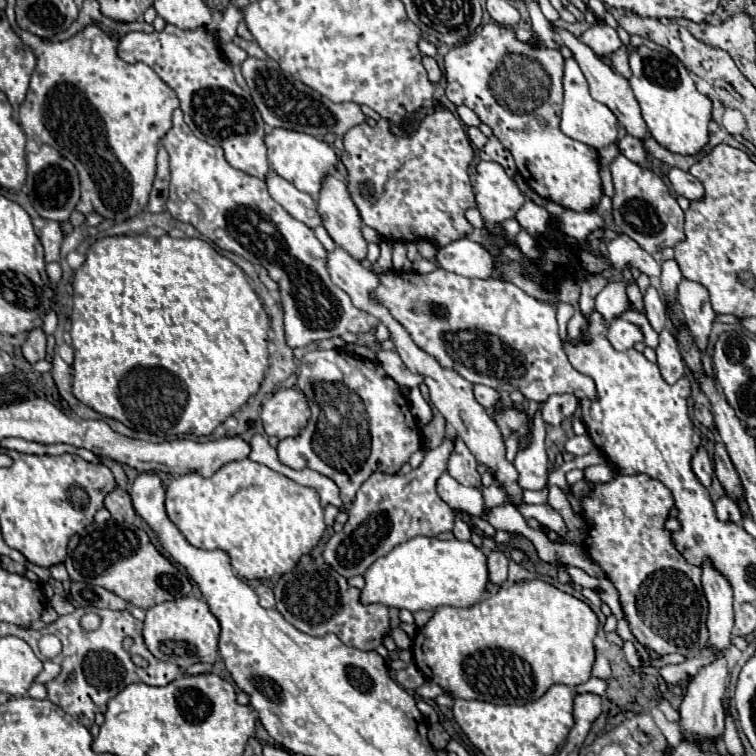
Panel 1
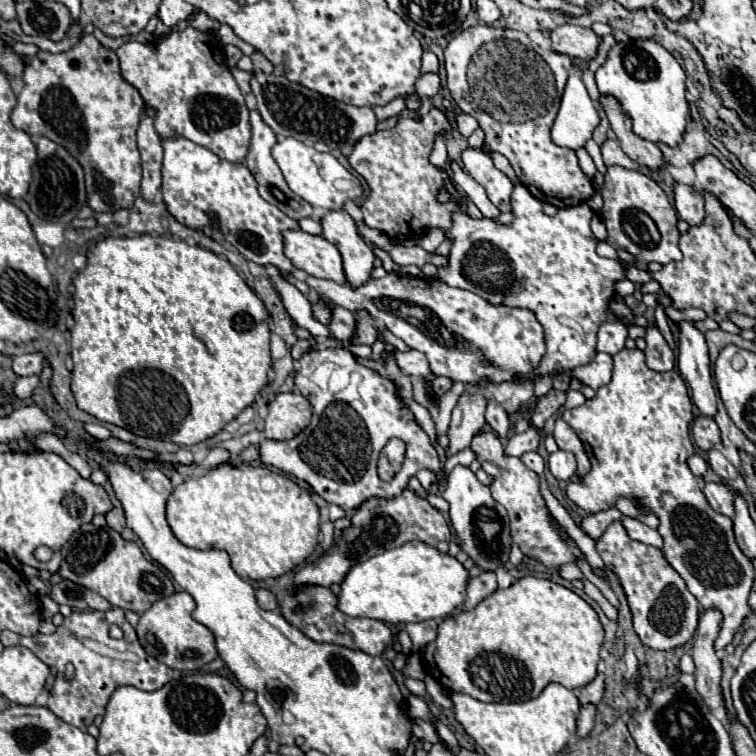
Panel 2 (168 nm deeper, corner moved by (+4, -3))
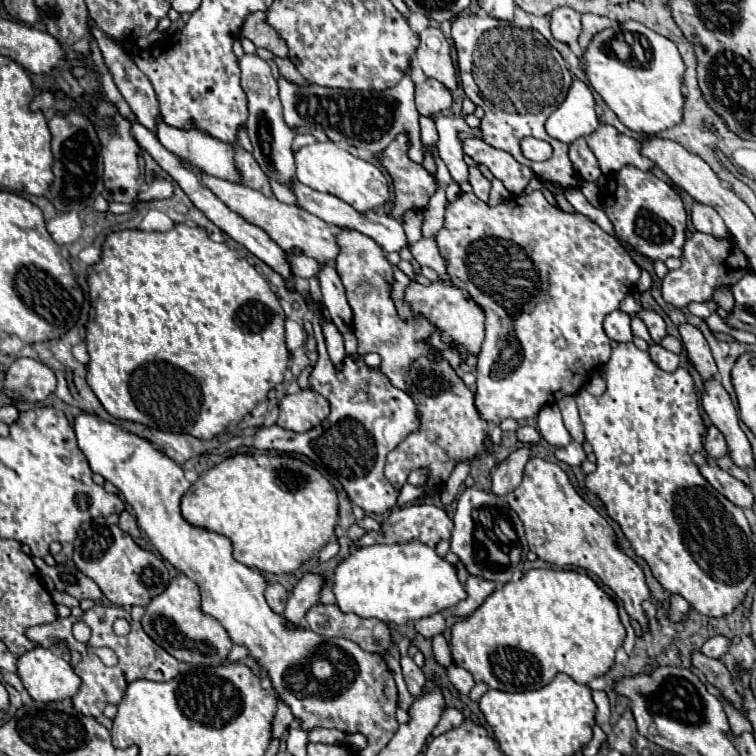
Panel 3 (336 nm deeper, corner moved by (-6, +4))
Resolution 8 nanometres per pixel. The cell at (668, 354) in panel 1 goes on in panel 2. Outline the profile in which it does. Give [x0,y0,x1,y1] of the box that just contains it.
[646,327,674,373]

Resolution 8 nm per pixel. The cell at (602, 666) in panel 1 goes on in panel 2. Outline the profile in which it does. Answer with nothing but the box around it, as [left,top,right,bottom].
[578,671,604,703]

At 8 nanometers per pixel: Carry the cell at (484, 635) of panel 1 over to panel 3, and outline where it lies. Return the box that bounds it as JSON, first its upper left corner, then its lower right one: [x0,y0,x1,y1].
[450,568,624,692]

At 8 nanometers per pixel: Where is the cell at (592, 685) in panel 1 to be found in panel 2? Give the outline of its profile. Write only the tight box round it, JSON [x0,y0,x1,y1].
[576,703,596,737]

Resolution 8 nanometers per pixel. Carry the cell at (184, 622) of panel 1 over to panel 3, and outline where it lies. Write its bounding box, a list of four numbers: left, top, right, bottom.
[140,574,232,666]

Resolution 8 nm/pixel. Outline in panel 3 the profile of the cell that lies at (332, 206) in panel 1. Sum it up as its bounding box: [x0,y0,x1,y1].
[336,230,494,500]

